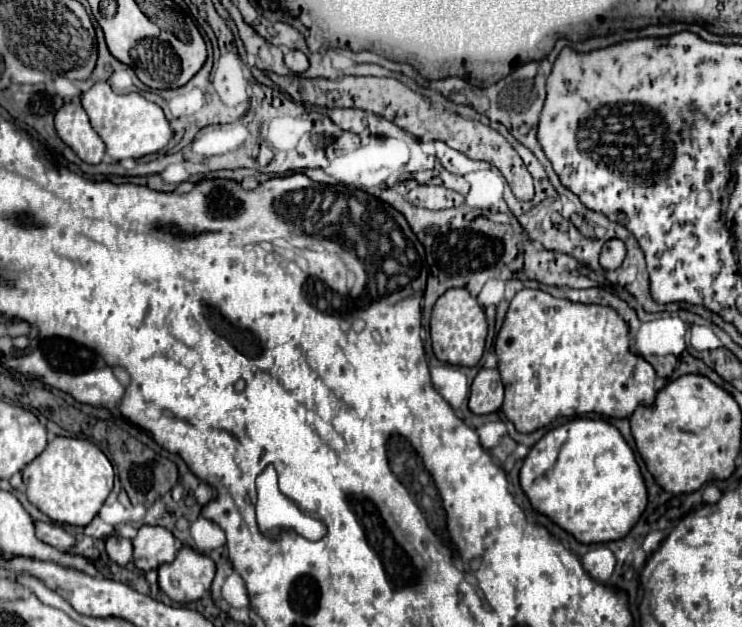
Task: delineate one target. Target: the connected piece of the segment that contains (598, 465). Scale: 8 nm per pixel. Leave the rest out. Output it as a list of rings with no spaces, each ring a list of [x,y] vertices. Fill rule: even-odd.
[[[572,419],[550,429],[526,455],[520,487],[536,513],[546,515],[584,545],[628,535],[648,499],[632,449],[620,431],[602,419]]]

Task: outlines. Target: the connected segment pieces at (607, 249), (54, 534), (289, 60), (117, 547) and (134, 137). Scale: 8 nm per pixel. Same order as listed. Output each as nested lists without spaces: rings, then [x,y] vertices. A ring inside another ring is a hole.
[[[610,239],[610,241],[606,241],[604,247],[602,247],[600,265],[602,265],[604,269],[612,271],[612,269],[618,269],[618,267],[622,265],[624,257],[626,257],[626,247],[624,247],[624,243],[622,243],[620,239]]]
[[[34,521],[34,527],[36,527],[36,533],[38,533],[38,539],[56,547],[56,549],[70,549],[74,545],[74,537],[68,535],[62,527],[58,525],[52,525],[52,523],[42,523],[42,521]]]
[[[284,49],[284,63],[292,73],[298,73],[298,75],[310,67],[308,57],[302,51],[294,51],[294,49]]]
[[[112,535],[106,539],[106,553],[114,563],[126,565],[132,559],[132,543],[124,537]]]
[[[106,81],[94,83],[86,93],[82,93],[80,101],[82,101],[84,111],[90,117],[94,131],[100,135],[100,139],[106,145],[106,155],[112,157],[114,161],[128,159],[128,157],[138,159],[148,153],[156,153],[164,149],[174,135],[162,109],[156,103],[146,101],[138,93],[116,95]]]

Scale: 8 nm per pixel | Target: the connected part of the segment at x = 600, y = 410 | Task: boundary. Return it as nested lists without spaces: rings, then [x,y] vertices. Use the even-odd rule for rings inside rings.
[[[522,289],[510,301],[494,351],[498,355],[498,371],[506,389],[502,411],[520,433],[532,433],[546,427],[556,417],[586,413],[630,417],[638,405],[652,405],[656,397],[654,367],[630,351],[628,325],[610,307],[572,303],[568,299],[556,299],[540,289]]]

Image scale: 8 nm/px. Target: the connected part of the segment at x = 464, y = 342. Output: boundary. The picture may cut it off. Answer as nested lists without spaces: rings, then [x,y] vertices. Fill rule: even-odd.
[[[448,289],[432,309],[430,317],[430,339],[436,359],[442,363],[458,365],[458,367],[474,367],[484,351],[484,341],[488,333],[488,323],[484,309],[466,289]]]

